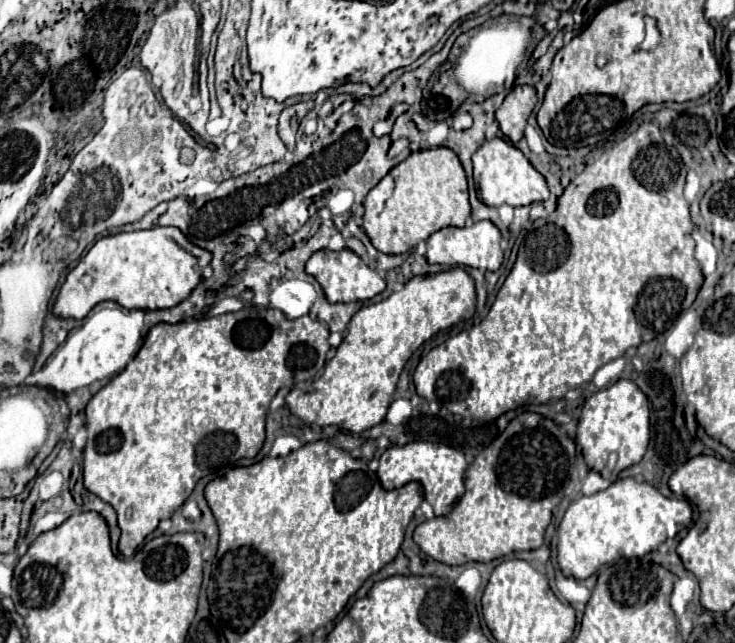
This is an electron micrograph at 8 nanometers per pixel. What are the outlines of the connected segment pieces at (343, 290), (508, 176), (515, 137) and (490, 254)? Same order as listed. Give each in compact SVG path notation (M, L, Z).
M317 251L307 261L305 271L317 279L317 283L323 287L323 293L329 303L351 303L351 301L367 301L373 299L377 293L385 289L383 277L377 275L375 269L369 269L361 257L357 257L353 251Z
M495 137L493 141L485 141L473 155L473 171L479 199L489 207L523 207L531 203L541 203L549 197L549 189L543 175L525 159L525 155L517 147L513 147L505 139Z
M519 85L509 91L505 101L495 113L495 119L499 123L499 129L505 137L509 137L511 143L517 143L523 137L523 129L527 125L527 119L537 103L535 87L533 85Z
M477 221L469 227L445 227L435 231L427 239L427 261L435 265L461 265L461 267L475 267L479 271L497 271L503 263L501 251L501 233L489 221Z

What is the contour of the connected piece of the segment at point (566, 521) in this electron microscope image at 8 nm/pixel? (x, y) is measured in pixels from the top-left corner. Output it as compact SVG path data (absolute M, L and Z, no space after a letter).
M633 477L617 479L605 491L589 497L575 499L561 523L557 543L557 563L565 577L587 579L601 565L619 557L643 557L651 553L669 537L675 537L681 529L689 527L693 517L689 501L669 499L661 495L653 485L635 481Z

